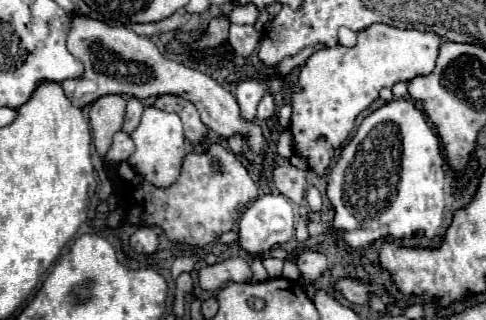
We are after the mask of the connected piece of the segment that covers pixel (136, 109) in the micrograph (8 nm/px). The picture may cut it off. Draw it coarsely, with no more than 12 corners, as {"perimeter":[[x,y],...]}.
{"perimeter":[[136,97],[126,103],[124,131],[138,127],[144,105]]}

